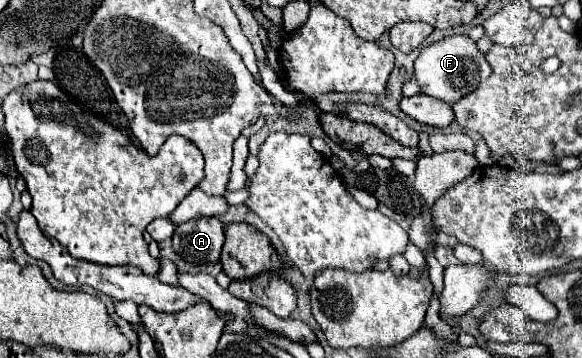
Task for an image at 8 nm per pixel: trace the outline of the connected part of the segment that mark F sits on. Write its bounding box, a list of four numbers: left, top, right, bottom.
[414,35,492,105]

